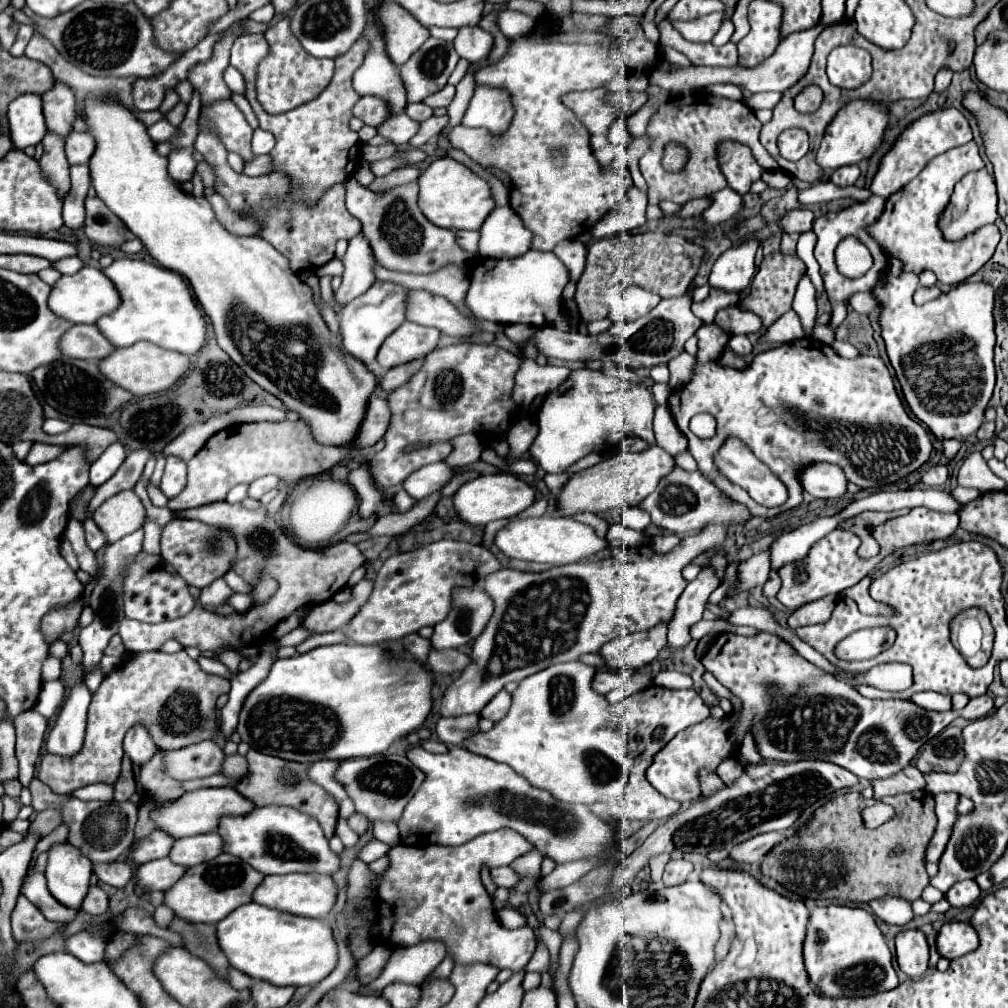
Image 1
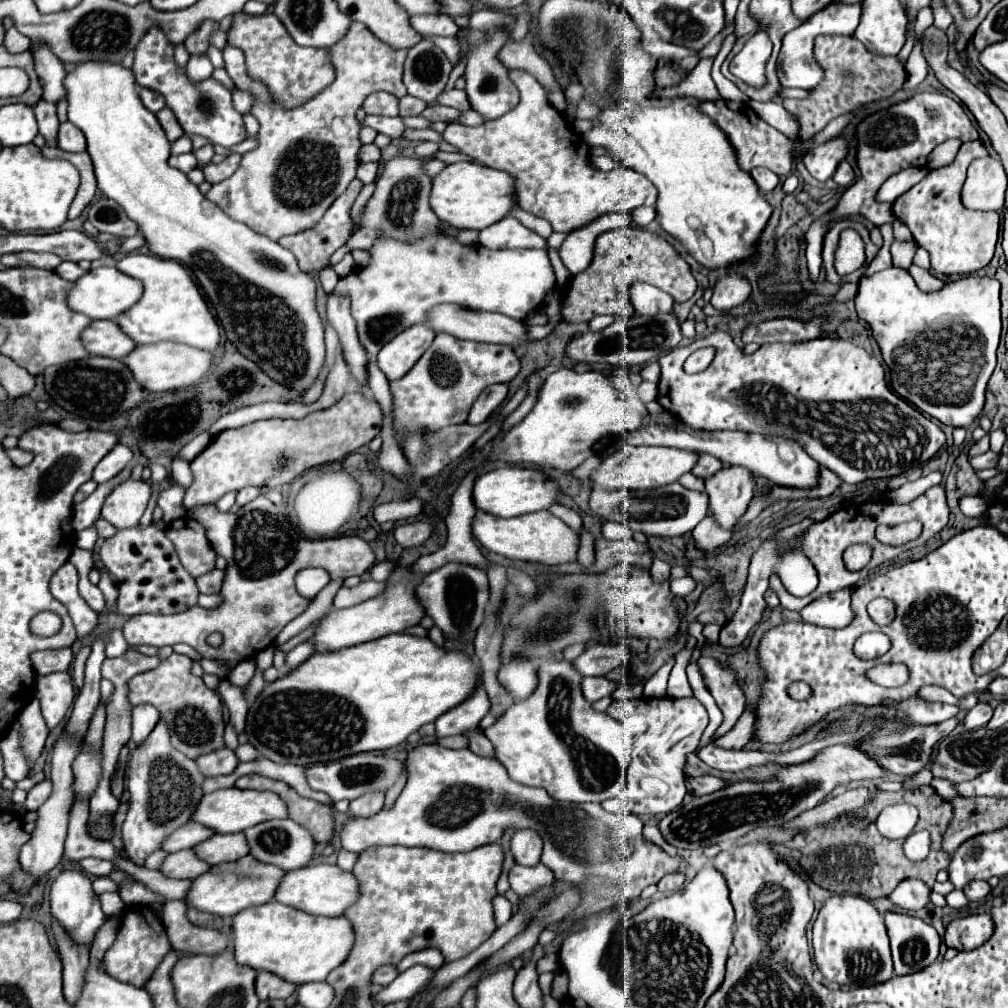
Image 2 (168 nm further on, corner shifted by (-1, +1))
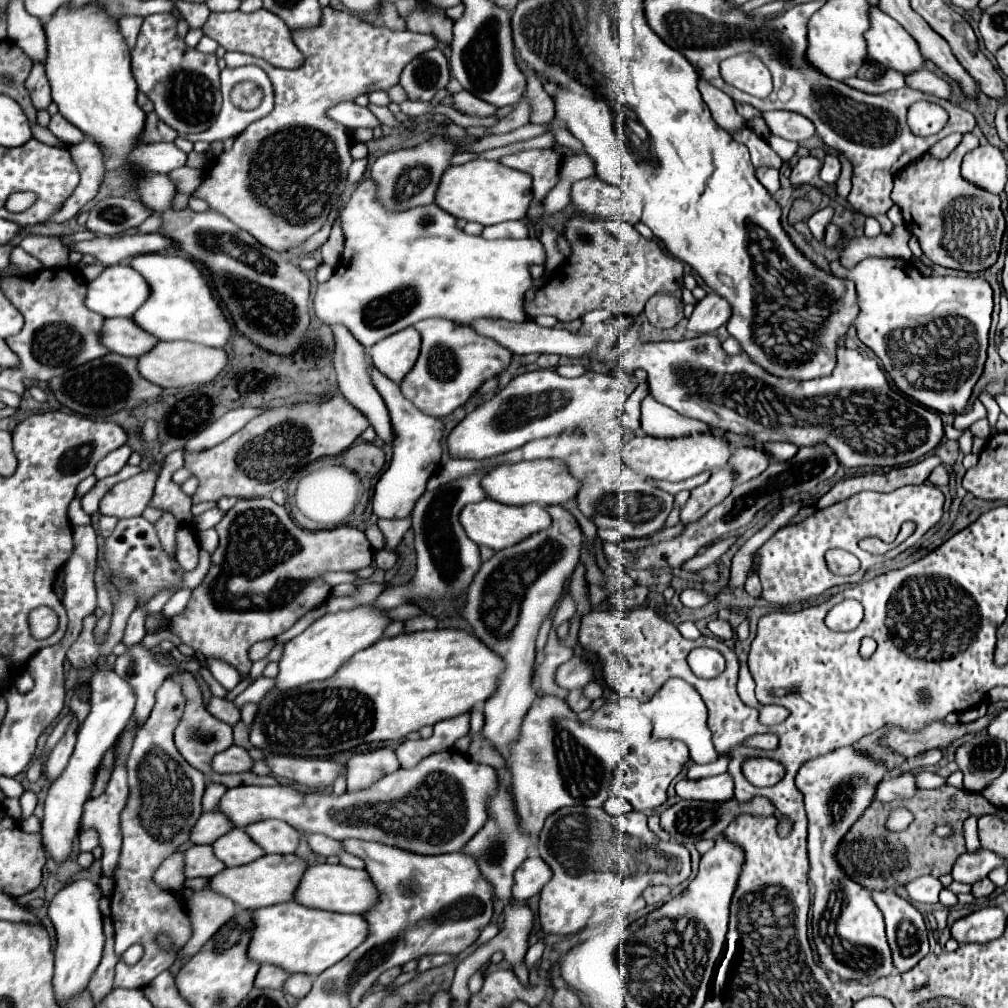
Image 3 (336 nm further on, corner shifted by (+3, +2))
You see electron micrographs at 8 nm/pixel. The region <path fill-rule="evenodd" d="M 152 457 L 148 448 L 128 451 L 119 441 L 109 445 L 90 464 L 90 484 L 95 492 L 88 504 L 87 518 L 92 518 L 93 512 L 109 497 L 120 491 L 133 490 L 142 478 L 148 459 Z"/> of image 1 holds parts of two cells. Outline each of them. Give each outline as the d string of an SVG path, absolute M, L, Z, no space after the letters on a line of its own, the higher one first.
M117 441L112 443L101 453L100 457L90 464L90 484L93 488L104 485L107 480L111 479L115 472L128 455L126 446Z
M148 448L129 451L115 475L107 480L104 485L95 488L90 504L88 504L87 518L92 518L93 512L109 497L117 495L120 491L133 490L135 484L142 478L148 459L152 457L152 451Z

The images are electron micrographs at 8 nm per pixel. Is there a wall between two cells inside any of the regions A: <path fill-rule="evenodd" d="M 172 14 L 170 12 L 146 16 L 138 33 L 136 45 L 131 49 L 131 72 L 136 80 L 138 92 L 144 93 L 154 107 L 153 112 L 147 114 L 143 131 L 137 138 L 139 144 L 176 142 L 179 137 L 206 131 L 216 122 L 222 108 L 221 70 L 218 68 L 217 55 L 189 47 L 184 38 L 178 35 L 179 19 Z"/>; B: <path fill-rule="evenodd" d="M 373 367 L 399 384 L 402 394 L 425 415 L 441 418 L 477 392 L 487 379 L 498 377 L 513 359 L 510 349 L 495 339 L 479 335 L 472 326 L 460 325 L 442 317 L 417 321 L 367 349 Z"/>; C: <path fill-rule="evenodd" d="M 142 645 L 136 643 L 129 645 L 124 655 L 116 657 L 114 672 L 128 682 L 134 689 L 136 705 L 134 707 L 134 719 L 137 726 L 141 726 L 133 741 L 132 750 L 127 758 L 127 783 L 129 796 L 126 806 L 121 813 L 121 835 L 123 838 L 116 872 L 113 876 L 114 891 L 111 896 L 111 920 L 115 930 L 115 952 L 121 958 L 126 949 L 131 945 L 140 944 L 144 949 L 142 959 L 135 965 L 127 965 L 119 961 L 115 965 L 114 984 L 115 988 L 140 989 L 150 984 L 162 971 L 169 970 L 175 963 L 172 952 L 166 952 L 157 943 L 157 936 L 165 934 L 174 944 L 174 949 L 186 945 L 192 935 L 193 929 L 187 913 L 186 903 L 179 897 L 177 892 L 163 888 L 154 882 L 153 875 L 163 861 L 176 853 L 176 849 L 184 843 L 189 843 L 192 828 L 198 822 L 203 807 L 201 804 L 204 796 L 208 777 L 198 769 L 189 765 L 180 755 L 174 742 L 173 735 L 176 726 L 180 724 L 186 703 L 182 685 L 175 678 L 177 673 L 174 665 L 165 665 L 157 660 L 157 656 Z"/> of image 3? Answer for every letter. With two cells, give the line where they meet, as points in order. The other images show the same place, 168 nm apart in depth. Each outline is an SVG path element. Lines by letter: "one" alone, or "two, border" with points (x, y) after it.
A: two, border (153, 112), (167, 124), (180, 136)
B: two, border (413, 325), (413, 328), (420, 336), (420, 349), (413, 366), (399, 383)
C: two, border (174, 675), (170, 675), (155, 691), (153, 706), (147, 719), (140, 725)

